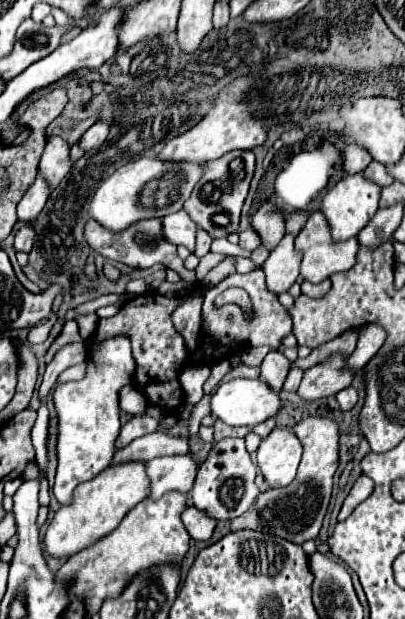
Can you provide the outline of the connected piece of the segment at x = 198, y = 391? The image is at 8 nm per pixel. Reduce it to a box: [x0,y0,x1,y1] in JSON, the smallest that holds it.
[179,364,211,404]

